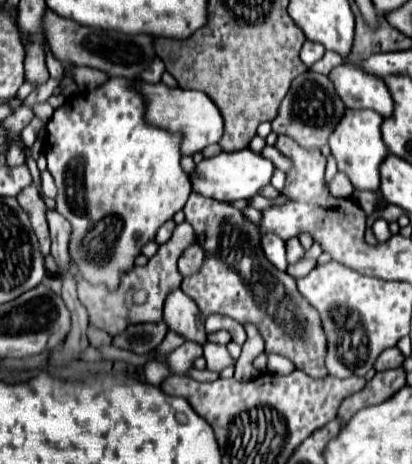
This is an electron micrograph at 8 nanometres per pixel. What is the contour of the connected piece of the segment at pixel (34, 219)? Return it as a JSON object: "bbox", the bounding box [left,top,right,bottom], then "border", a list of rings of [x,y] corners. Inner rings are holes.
{"bbox":[16,185,50,257],"border":[[[34,185],[26,187],[24,191],[20,191],[20,195],[16,199],[22,205],[22,209],[28,213],[32,229],[34,229],[34,233],[38,237],[38,243],[40,243],[40,251],[46,257],[50,253],[50,235],[48,235],[46,205],[44,205],[44,201],[40,199],[40,195],[38,195],[38,191],[36,191]]]}

